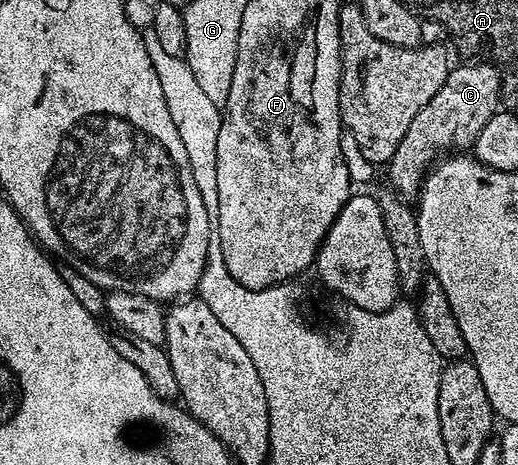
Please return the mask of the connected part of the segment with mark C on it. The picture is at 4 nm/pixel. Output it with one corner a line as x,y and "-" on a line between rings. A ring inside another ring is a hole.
489,62
462,63
466,64
459,68
458,65
451,67
444,86
440,86
432,102
428,102
428,106
424,106
424,110
420,110
420,114
412,118
404,138
400,138
400,146
396,146
396,154
392,154
388,165
389,187
403,198
414,198
421,193
422,181
439,158
459,150
473,149
488,118
492,118
499,111
502,78
498,69

